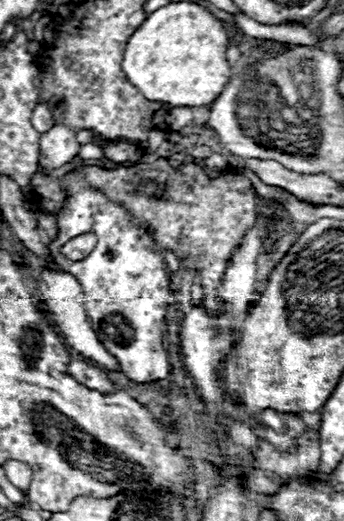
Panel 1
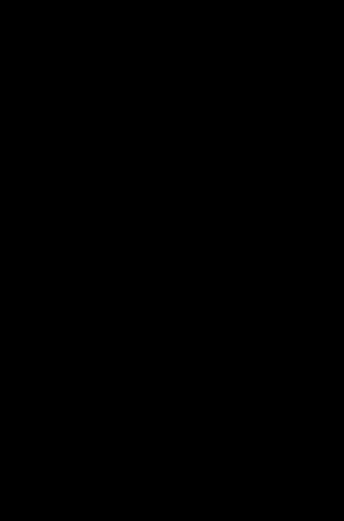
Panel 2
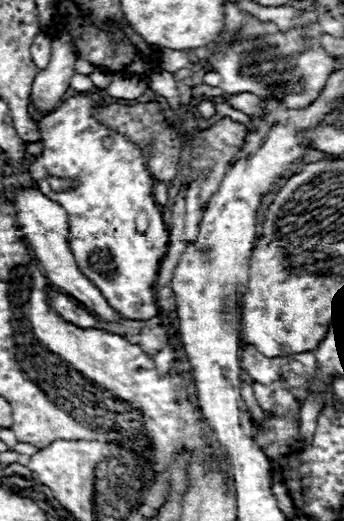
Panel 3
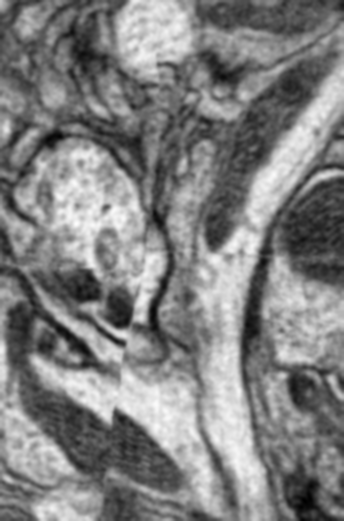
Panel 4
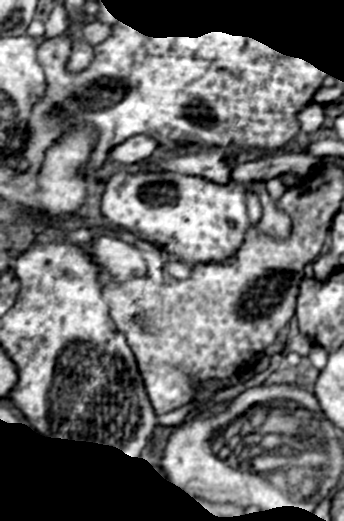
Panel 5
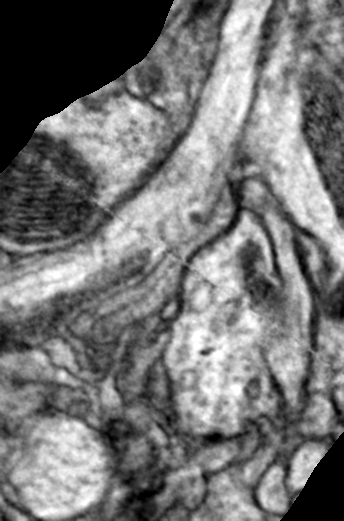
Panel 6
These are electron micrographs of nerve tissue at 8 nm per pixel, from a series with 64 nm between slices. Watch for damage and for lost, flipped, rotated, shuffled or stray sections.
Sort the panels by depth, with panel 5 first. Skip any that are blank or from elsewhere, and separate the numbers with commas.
5, 1, 3, 6, 4

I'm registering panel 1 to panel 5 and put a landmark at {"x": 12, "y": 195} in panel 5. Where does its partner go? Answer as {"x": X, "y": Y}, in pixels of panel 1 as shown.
{"x": 193, "y": 460}

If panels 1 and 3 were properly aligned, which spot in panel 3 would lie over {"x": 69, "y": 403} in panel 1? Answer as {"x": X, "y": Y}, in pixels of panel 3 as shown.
{"x": 54, "y": 338}

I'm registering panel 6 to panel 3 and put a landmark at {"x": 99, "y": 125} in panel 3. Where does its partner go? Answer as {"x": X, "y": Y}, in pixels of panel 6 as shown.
{"x": 185, "y": 398}

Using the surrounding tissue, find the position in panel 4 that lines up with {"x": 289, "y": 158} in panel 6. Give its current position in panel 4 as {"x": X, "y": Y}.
{"x": 140, "y": 396}

